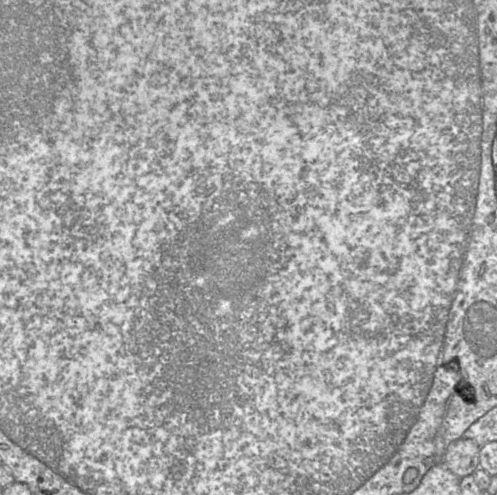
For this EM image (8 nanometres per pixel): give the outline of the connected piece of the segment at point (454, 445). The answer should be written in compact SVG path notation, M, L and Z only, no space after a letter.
M461 437L451 442L443 463L457 477L474 474L480 468L480 446L473 440Z

